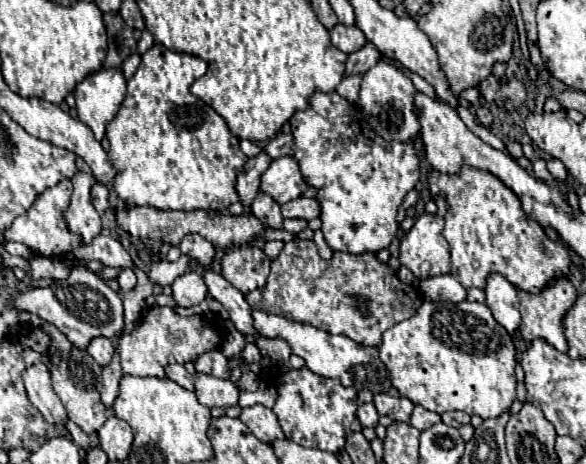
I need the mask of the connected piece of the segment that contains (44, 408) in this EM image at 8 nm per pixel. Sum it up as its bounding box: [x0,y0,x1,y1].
[24,363,68,425]

